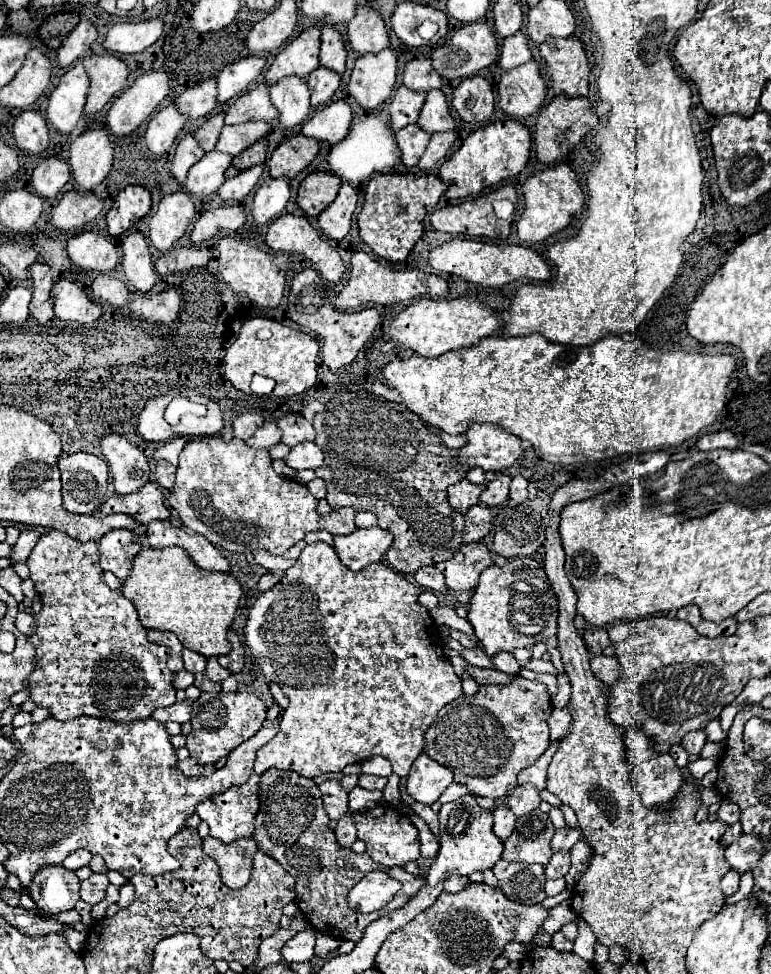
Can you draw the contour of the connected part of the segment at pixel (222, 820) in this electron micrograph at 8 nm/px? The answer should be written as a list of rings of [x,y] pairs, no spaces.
[[[253,774],[245,784],[229,788],[211,800],[205,800],[199,804],[197,814],[203,822],[209,824],[209,836],[221,840],[221,842],[233,842],[237,838],[249,838],[253,836],[253,820],[259,808],[259,774]]]

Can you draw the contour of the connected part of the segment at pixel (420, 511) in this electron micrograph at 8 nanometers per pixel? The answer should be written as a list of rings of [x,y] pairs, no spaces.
[[[319,364],[317,376],[317,396],[325,404],[325,410],[313,418],[313,426],[317,430],[315,444],[325,454],[325,464],[315,470],[317,478],[323,478],[327,484],[327,502],[333,510],[341,506],[351,506],[355,510],[367,510],[377,514],[379,528],[393,534],[393,546],[387,550],[385,558],[391,568],[399,574],[413,574],[427,564],[437,564],[455,556],[461,546],[463,536],[463,516],[455,512],[445,496],[449,484],[455,484],[465,478],[465,472],[459,472],[455,464],[451,464],[457,456],[457,450],[449,450],[443,446],[441,438],[431,432],[423,420],[415,416],[407,416],[407,410],[391,410],[391,412],[375,412],[377,402],[385,402],[385,398],[377,394],[351,394],[349,384],[349,370],[331,372],[327,366]]]

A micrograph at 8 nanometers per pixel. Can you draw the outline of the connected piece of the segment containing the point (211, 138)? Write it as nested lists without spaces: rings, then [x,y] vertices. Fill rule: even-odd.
[[[217,114],[217,116],[211,116],[209,120],[203,122],[203,126],[193,134],[197,144],[203,148],[203,150],[213,150],[215,144],[217,144],[217,138],[221,134],[221,128],[223,128],[223,114]]]

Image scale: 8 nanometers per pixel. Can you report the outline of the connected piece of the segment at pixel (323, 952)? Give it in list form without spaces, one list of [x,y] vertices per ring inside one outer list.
[[[317,932],[317,946],[315,946],[315,956],[319,958],[325,958],[331,950],[339,948],[339,940],[337,938],[331,938],[331,936],[325,936],[321,932]]]

